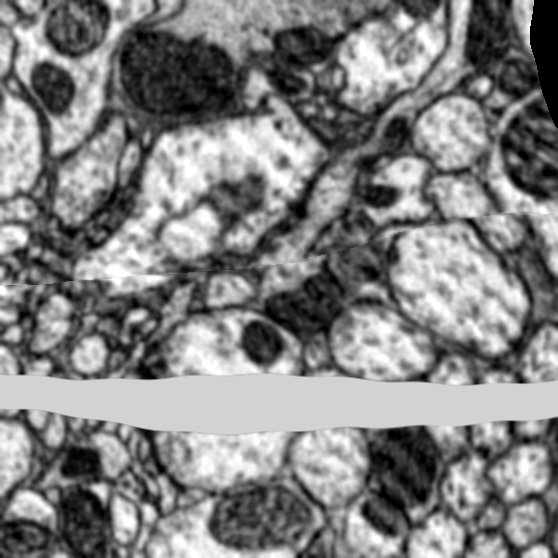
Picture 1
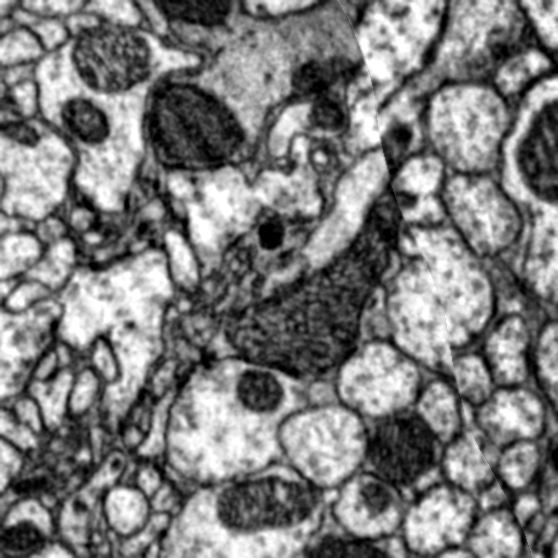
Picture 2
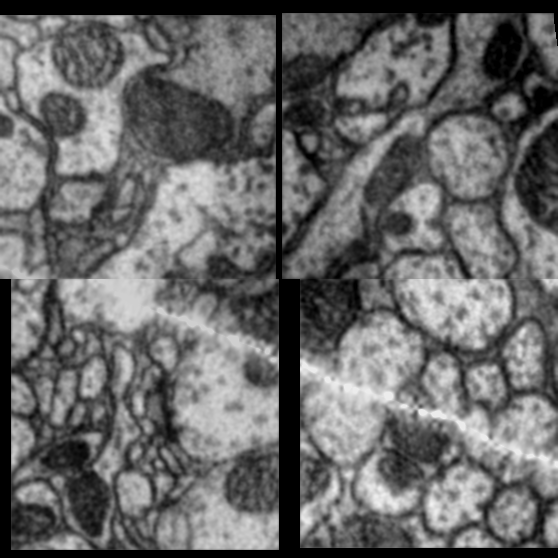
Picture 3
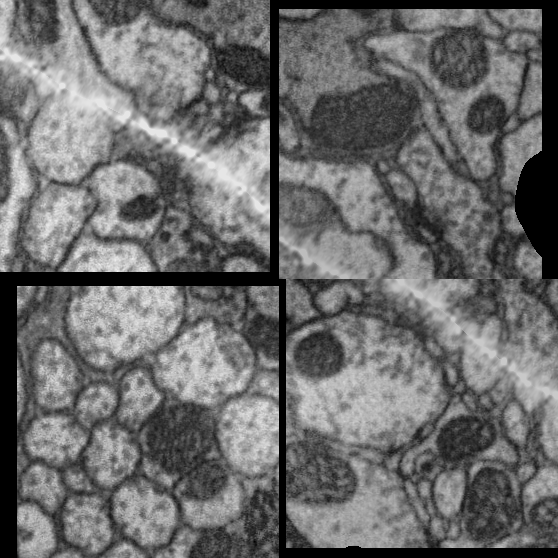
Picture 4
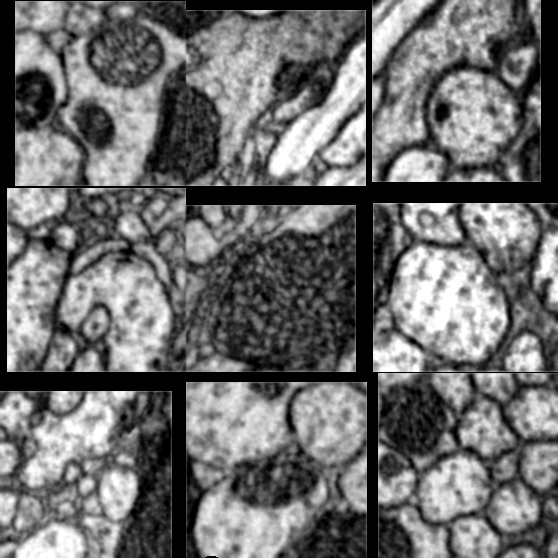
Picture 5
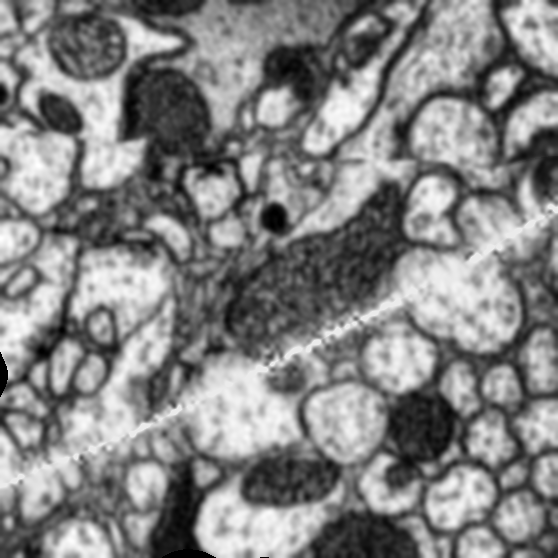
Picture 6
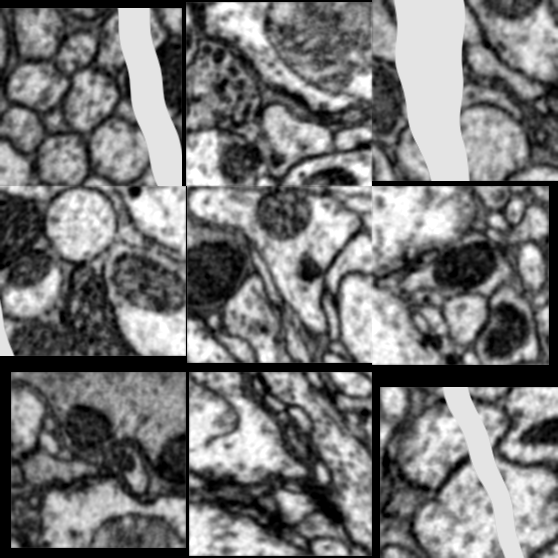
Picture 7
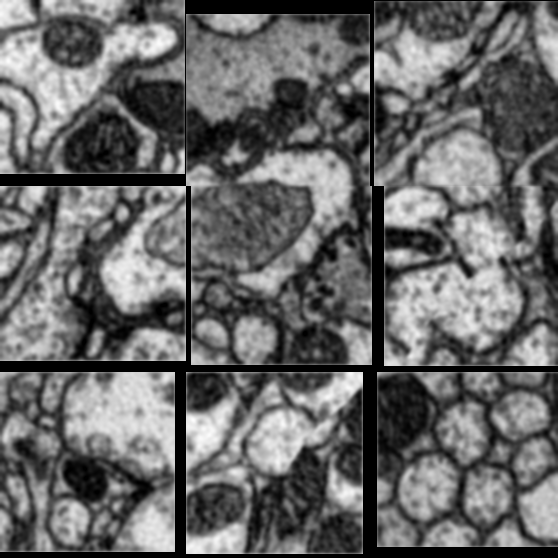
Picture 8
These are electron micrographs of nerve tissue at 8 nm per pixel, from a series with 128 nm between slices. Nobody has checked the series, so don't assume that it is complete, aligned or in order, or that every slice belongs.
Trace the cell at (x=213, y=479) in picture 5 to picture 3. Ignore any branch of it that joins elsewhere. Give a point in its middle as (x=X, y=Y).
(x=164, y=483)

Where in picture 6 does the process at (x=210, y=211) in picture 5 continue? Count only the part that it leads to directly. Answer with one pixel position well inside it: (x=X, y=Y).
(x=249, y=167)

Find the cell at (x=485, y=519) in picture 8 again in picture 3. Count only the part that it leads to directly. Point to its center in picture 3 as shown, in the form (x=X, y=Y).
(x=513, y=515)

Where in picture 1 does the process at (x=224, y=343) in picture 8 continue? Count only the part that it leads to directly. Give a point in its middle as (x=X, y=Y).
(x=227, y=289)

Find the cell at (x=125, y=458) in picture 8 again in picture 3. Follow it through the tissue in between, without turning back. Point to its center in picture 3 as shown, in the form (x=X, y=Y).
(x=231, y=393)

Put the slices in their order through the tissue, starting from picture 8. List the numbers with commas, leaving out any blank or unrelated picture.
8, 7, 4, 1, 3, 2, 6, 5

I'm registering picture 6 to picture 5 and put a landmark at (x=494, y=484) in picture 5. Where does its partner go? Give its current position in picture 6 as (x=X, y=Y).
(x=504, y=492)

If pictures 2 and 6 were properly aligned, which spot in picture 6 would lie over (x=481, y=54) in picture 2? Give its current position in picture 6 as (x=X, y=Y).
(x=463, y=74)

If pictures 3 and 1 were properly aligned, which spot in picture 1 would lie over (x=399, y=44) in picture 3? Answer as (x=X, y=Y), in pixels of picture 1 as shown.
(x=394, y=29)

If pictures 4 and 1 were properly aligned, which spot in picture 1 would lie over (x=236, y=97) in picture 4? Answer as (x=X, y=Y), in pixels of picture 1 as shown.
(x=312, y=83)

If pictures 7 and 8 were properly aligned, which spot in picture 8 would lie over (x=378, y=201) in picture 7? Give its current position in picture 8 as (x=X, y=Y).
(x=151, y=406)

